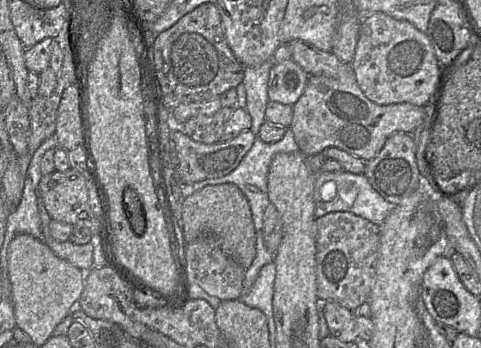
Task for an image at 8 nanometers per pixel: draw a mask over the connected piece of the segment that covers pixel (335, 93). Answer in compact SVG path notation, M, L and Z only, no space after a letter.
M310 76L304 93L293 105L290 129L299 150L307 157L336 147L368 162L379 154L393 133L412 133L424 118L424 106L410 103L378 105L372 102L363 94L356 79Z

